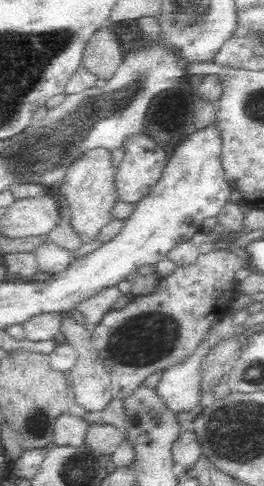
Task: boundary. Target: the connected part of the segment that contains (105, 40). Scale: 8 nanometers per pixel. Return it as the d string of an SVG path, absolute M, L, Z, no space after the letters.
M102 25L86 44L81 65L97 79L108 81L121 63L124 47L118 42L115 34L114 29Z

